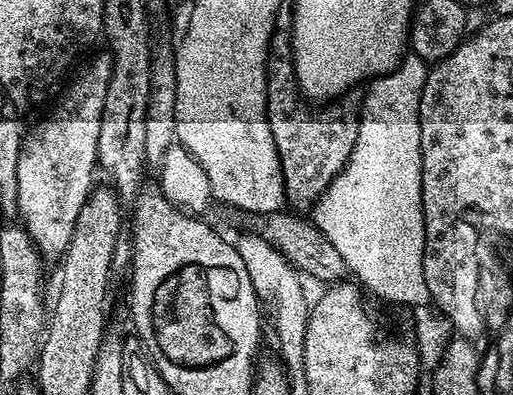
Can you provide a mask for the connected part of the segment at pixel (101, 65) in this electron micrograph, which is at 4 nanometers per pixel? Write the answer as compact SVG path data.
M103 52L64 92L63 103L44 122L30 128L24 137L16 174L18 217L44 256L62 256L66 252L77 224L77 212L81 212L81 204L87 202L87 195L93 189L91 173L97 170L97 140L101 136L101 112L105 108L105 92L110 79L111 55Z

